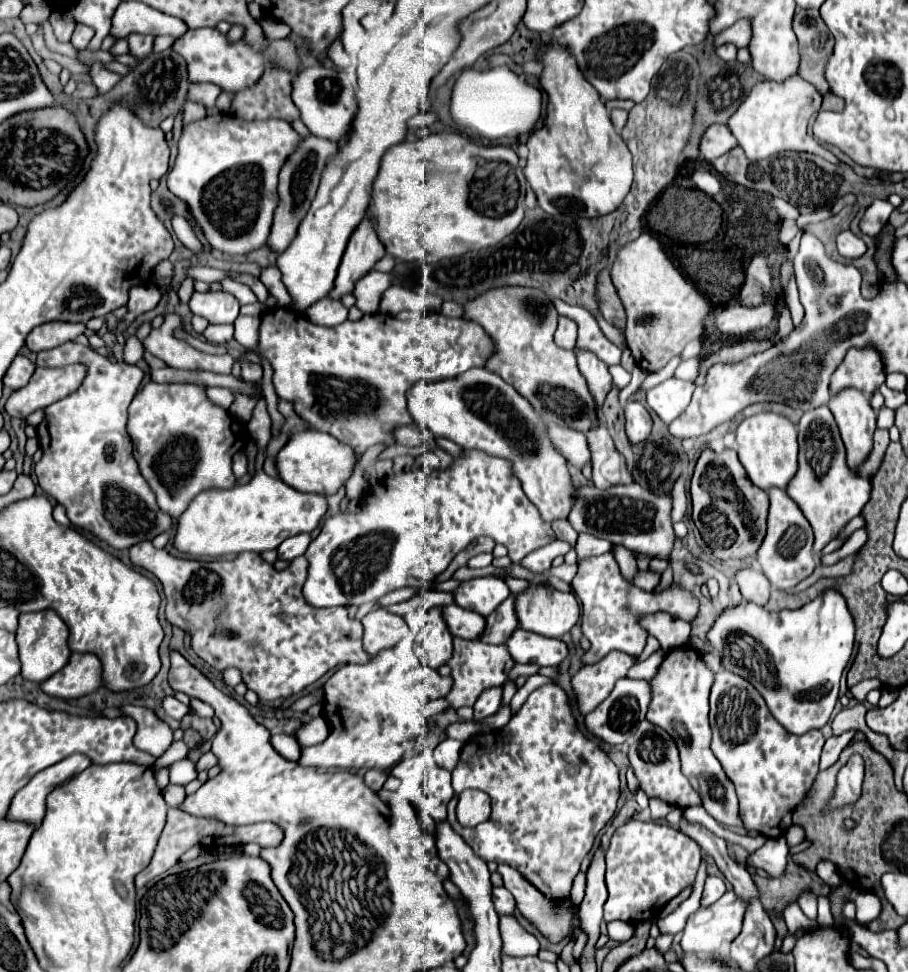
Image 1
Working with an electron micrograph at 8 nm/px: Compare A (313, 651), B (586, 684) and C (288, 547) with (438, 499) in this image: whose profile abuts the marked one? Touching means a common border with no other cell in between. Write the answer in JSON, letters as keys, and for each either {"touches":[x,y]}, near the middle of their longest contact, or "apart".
{"A":{"touches":[303,595]},"B":"apart","C":{"touches":[307,548]}}

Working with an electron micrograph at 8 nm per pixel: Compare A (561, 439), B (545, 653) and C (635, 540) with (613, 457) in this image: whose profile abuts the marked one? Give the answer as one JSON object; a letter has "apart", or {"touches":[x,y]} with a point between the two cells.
{"A":{"touches":[588,447]},"B":"apart","C":{"touches":[612,486]}}

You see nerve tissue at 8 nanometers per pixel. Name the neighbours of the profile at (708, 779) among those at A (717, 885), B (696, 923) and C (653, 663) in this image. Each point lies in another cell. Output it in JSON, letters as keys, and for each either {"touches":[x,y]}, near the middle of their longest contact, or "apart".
{"A":"apart","B":"apart","C":{"touches":[659,666]}}

